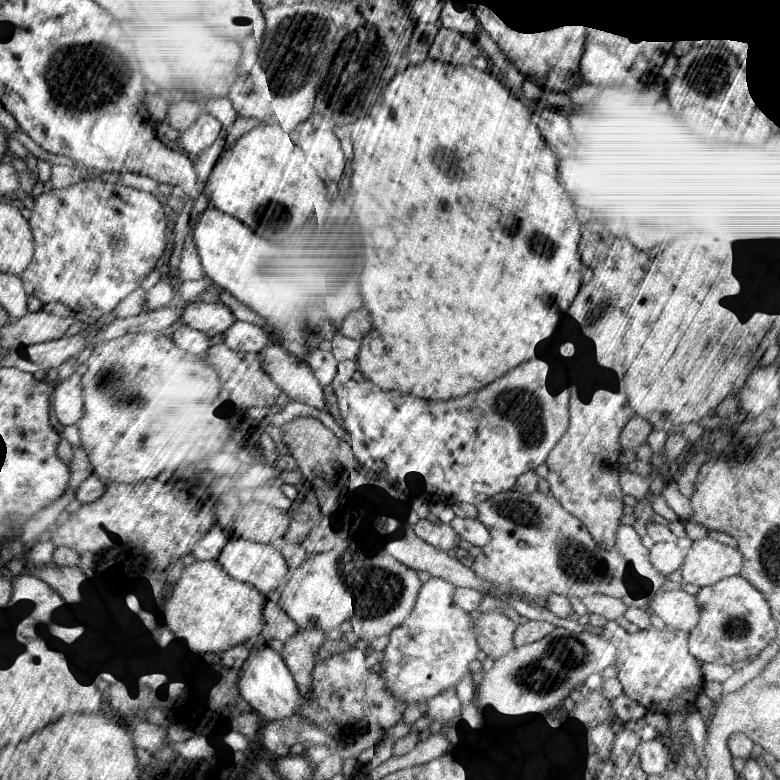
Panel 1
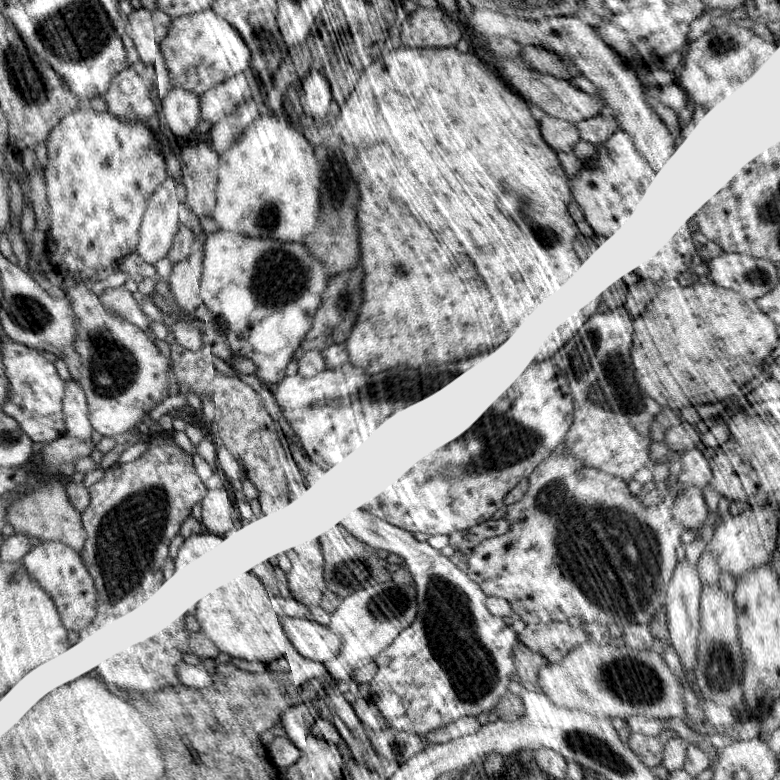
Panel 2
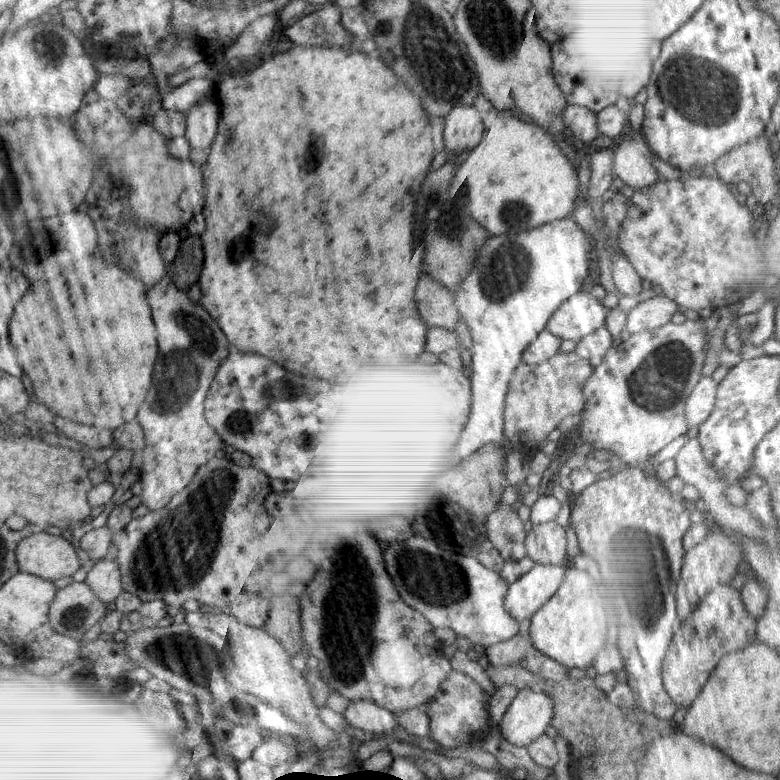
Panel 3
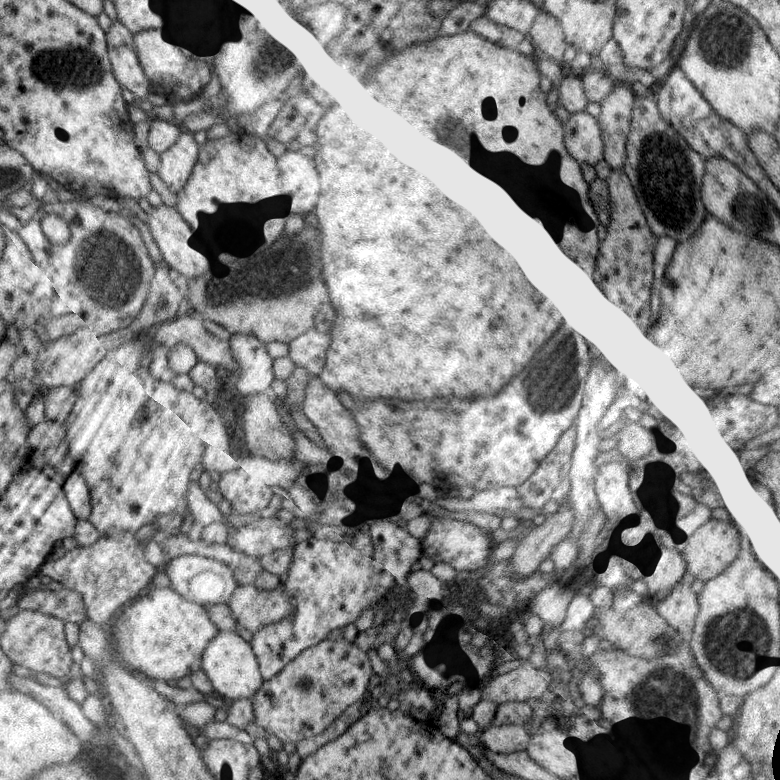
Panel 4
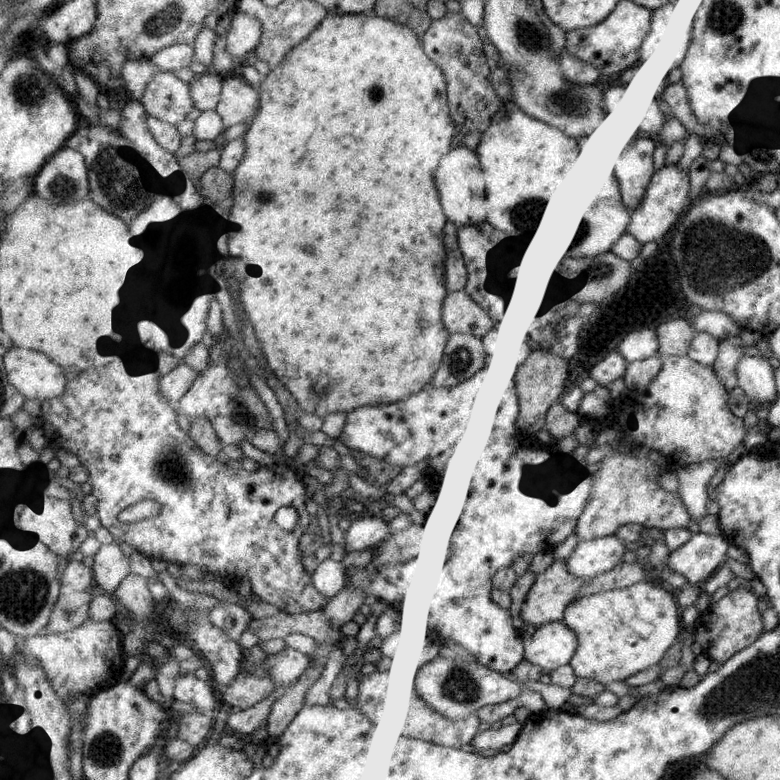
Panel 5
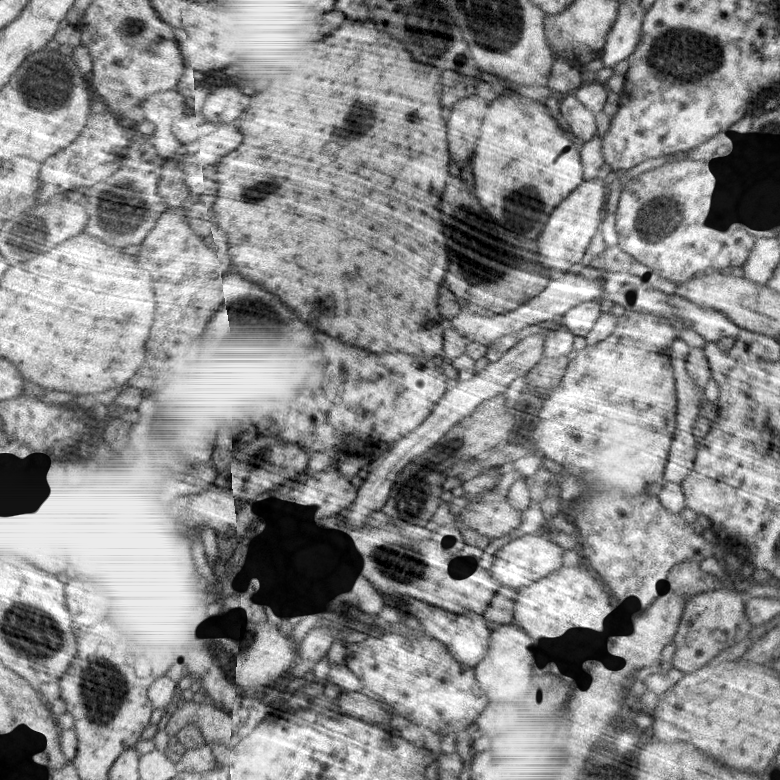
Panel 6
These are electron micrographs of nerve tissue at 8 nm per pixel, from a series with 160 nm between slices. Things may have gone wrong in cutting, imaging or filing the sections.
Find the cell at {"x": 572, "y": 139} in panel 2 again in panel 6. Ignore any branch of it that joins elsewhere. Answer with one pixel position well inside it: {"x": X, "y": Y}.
{"x": 227, "y": 105}

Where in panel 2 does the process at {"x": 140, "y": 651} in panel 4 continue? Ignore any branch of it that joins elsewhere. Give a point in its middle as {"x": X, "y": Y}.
{"x": 238, "y": 616}

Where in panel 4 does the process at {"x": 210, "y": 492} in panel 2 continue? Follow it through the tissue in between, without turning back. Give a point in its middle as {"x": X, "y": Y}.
{"x": 261, "y": 537}

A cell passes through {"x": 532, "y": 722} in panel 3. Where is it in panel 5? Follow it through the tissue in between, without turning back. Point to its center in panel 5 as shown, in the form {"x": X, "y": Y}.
{"x": 553, "y": 646}

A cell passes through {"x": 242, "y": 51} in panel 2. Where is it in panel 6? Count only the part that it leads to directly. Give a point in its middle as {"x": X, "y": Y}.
{"x": 580, "y": 34}

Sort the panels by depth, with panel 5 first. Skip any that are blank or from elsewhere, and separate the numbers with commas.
5, 4, 6, 1, 3, 2

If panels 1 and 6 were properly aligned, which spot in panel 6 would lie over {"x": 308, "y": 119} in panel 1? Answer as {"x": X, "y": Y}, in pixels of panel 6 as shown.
{"x": 475, "y": 72}

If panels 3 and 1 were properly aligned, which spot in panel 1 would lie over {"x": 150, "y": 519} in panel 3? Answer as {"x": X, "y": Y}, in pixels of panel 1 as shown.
{"x": 612, "y": 534}

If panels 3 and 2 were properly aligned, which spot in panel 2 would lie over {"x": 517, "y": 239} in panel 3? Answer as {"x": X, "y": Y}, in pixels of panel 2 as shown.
{"x": 254, "y": 247}

